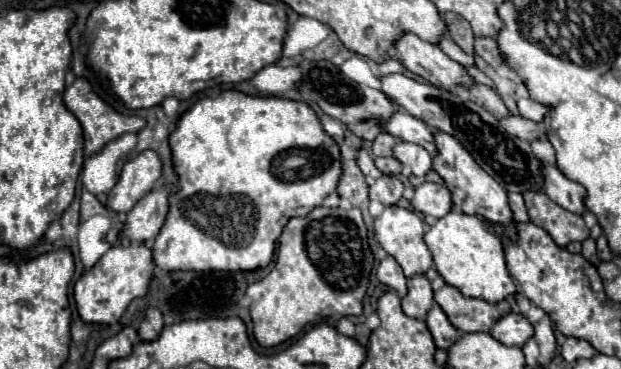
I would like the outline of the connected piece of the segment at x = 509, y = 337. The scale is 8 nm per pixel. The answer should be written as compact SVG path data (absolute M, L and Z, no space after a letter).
M510 312L496 322L496 326L490 330L490 334L496 340L504 342L506 346L522 348L534 336L534 326L522 314Z

